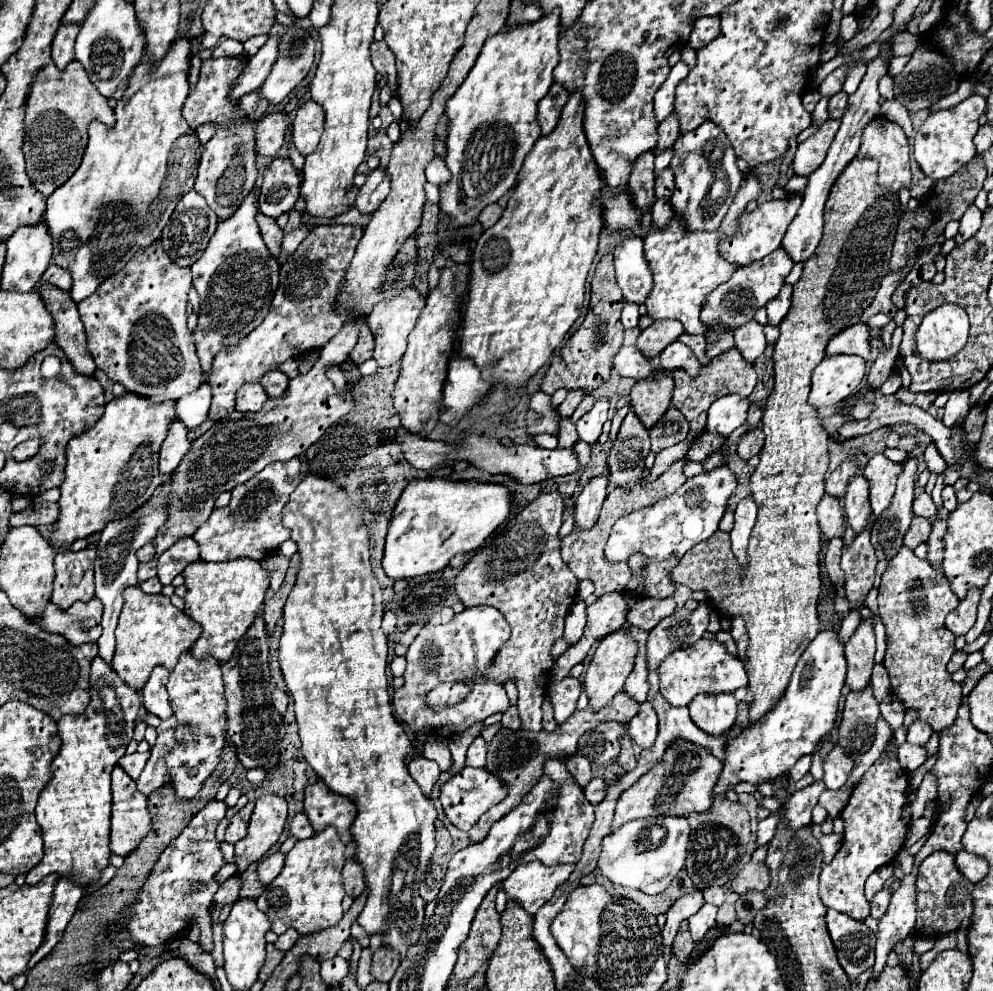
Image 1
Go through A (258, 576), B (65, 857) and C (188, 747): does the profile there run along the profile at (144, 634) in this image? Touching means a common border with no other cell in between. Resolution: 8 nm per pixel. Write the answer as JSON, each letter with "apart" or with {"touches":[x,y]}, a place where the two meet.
{"A":{"touches":[198,623]},"B":{"touches":[122,680]},"C":{"touches":[178,660]}}

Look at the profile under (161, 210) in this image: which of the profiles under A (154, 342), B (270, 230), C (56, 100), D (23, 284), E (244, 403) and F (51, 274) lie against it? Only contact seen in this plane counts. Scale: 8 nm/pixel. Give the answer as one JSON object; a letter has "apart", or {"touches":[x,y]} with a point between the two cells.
{"A":{"touches":[118,271]},"B":"apart","C":{"touches":[86,148]},"D":{"touches":[49,238]},"E":"apart","F":{"touches":[65,270]}}

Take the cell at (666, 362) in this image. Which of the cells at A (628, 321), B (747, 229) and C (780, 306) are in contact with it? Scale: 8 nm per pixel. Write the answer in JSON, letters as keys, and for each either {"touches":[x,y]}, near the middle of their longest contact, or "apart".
{"A":"apart","B":"apart","C":"apart"}

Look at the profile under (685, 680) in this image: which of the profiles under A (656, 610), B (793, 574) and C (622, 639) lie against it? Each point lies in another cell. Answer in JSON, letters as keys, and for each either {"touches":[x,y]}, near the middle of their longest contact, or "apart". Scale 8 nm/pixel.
{"A":"apart","B":{"touches":[747,678]},"C":"apart"}

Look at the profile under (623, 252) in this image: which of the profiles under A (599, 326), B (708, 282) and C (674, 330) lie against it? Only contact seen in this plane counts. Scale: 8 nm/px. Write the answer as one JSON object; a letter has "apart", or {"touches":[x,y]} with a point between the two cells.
{"A":{"touches":[616,278]},"B":{"touches":[650,269]},"C":"apart"}

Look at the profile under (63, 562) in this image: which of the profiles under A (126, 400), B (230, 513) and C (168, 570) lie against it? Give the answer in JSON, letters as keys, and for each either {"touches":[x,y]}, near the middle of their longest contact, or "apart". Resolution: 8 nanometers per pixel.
{"A":{"touches":[63,551]},"B":"apart","C":"apart"}

